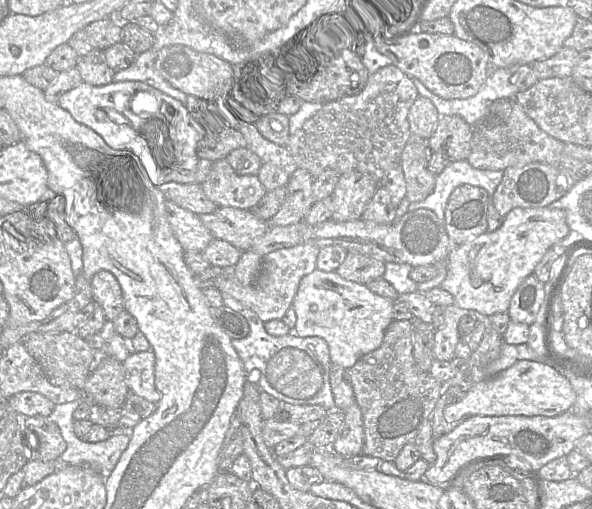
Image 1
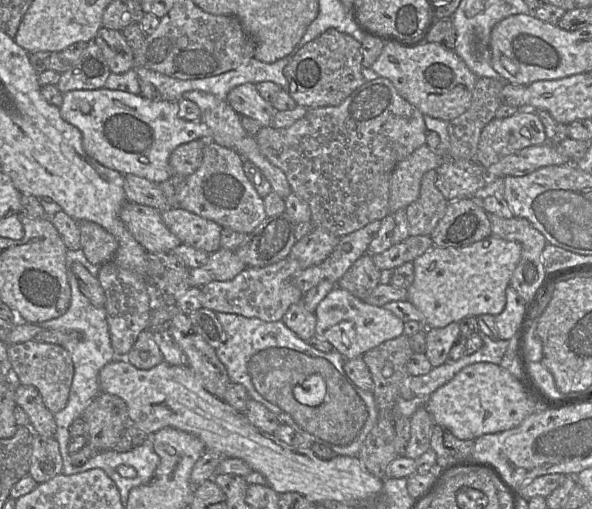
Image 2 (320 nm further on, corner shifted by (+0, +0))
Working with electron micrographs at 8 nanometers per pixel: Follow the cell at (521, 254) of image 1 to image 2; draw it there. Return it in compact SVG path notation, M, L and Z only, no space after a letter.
M490 235L464 247L441 248L433 246L413 261L414 280L408 288L407 300L423 315L426 328L443 328L466 317L499 315L506 305L506 289L520 260L522 245Z

